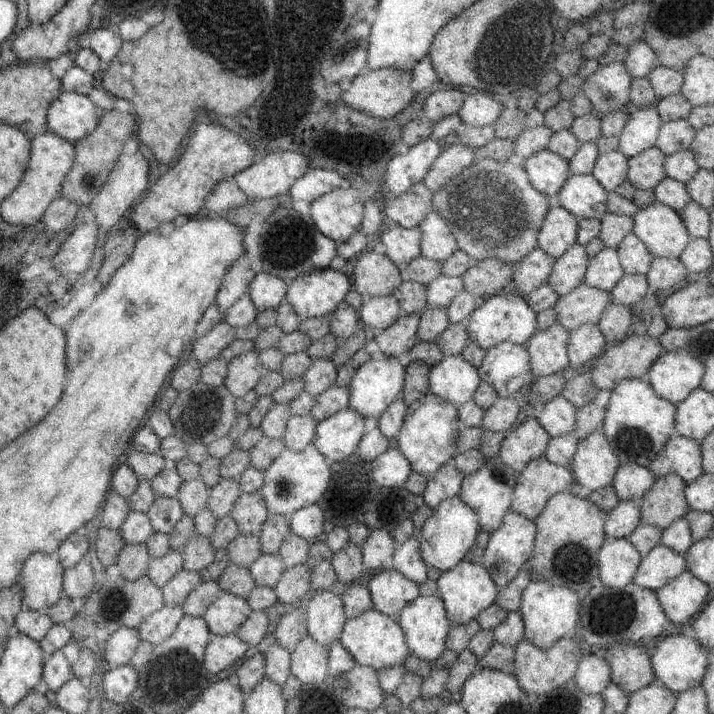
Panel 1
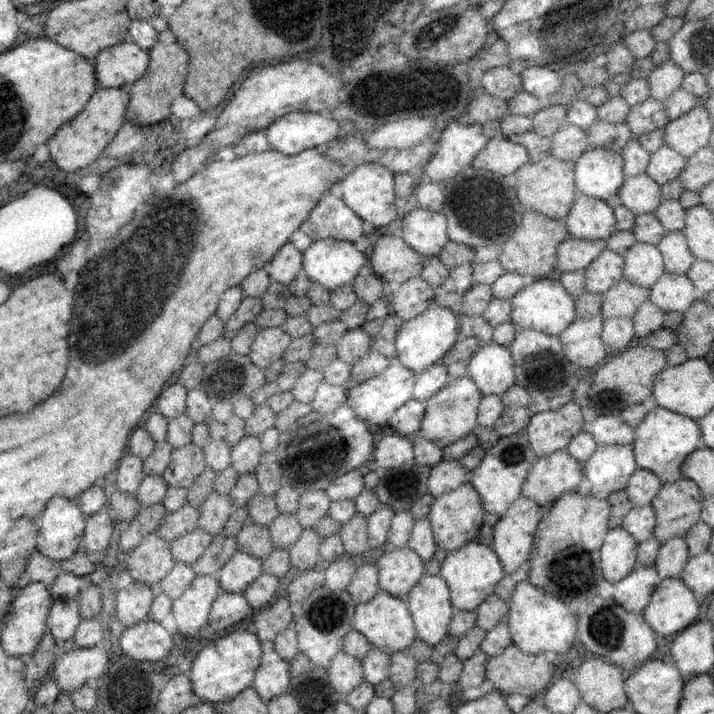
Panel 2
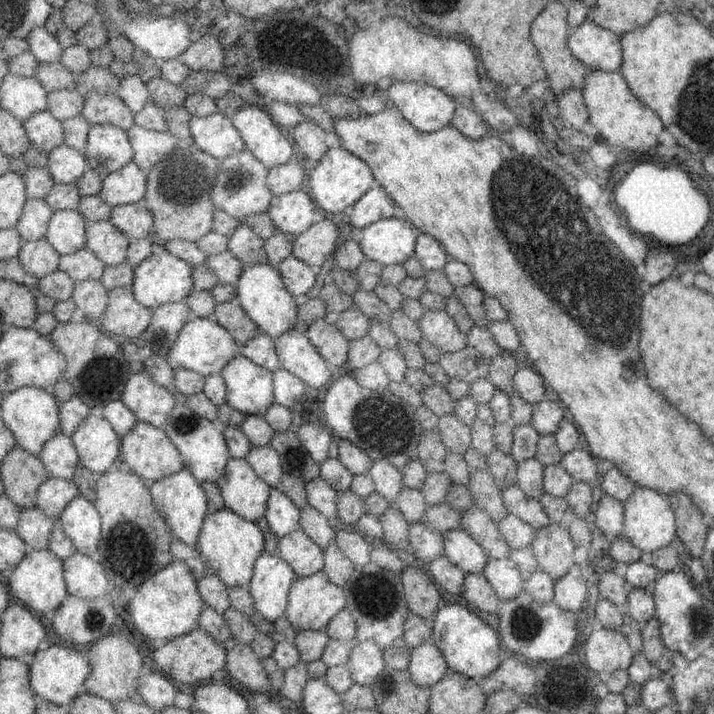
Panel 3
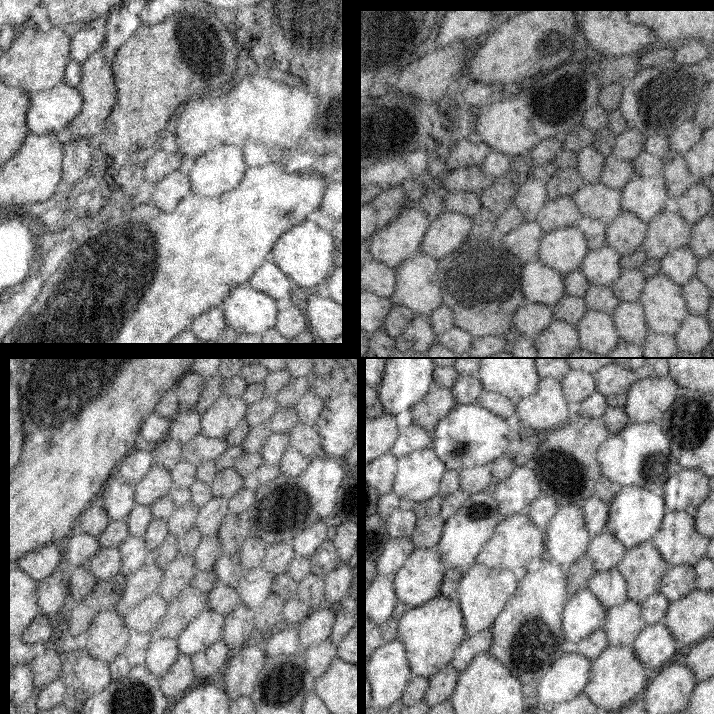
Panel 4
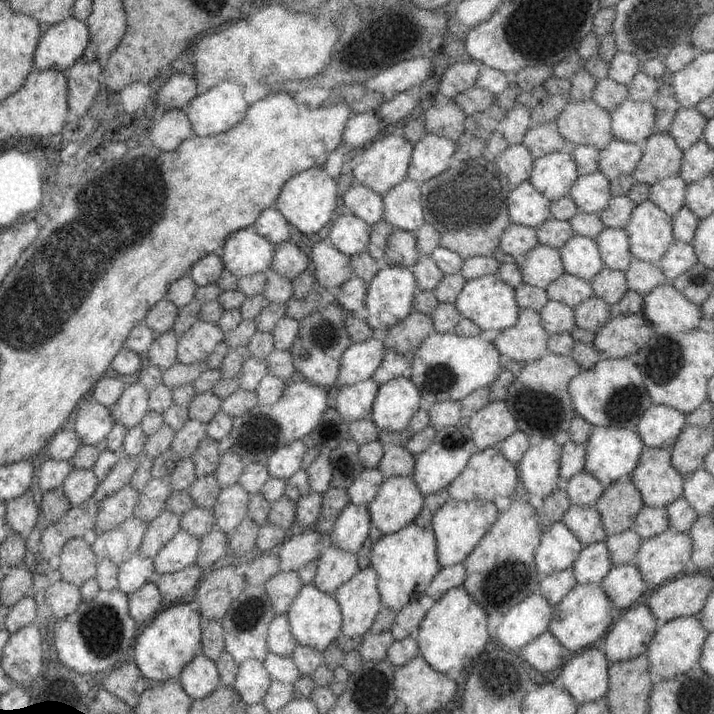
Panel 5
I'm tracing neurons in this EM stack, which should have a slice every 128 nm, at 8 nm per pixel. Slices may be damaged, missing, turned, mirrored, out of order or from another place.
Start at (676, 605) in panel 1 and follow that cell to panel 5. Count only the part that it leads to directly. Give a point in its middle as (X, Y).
(579, 620)

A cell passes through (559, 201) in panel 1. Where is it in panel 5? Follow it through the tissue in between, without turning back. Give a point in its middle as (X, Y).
(589, 193)

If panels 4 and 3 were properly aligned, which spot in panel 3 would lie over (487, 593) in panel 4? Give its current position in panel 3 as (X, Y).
(174, 502)

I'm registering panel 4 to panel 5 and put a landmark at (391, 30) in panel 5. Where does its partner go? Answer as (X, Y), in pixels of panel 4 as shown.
(405, 109)

